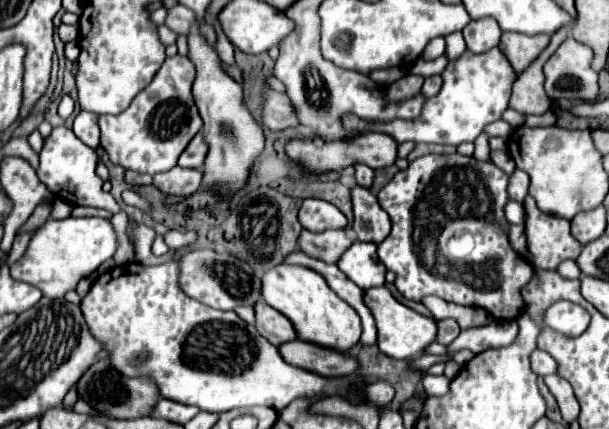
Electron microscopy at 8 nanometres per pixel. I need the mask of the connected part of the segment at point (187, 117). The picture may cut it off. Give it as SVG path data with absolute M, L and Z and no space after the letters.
M168 57L152 83L142 89L130 107L118 115L102 115L100 145L106 149L110 161L136 173L164 173L170 171L192 137L202 129L202 117L192 95L194 65L188 57Z

